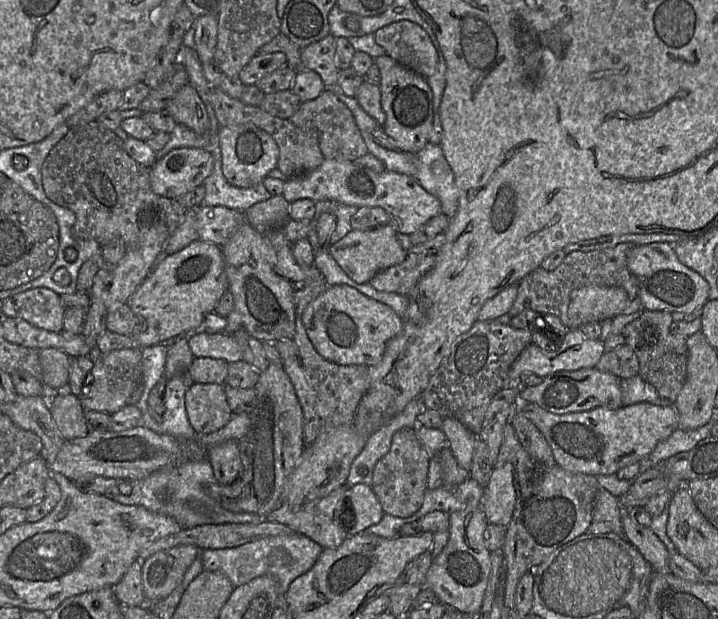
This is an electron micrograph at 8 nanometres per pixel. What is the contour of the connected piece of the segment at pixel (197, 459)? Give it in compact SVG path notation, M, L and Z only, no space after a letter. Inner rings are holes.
M163 344L144 347L142 352L143 363L143 391L139 401L135 404L142 413L141 425L156 433L168 434L174 437L181 448L181 461L169 468L163 468L151 475L134 480L132 492L129 495L118 494L109 498L125 505L143 506L146 509L175 519L183 528L190 528L205 524L225 523L258 523L266 521L264 517L252 513L236 513L224 509L218 501L208 494L208 486L218 483L210 461L207 458L207 448L199 434L190 424L185 409L185 393L187 391L181 376L167 379L165 363L168 347ZM162 383L163 402L165 412L160 420L153 418L153 411L148 406L148 397L155 386Z

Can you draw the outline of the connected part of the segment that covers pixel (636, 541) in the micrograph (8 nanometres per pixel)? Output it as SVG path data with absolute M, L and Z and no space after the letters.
M622 507L621 522L624 537L639 550L656 572L671 573L669 551L650 527L645 527L637 522L636 513L637 510L623 509Z

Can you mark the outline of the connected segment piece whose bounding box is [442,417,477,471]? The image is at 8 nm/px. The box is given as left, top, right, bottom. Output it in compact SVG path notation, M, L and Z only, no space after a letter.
M452 417L443 418L442 430L459 466L470 471L477 436L459 420Z

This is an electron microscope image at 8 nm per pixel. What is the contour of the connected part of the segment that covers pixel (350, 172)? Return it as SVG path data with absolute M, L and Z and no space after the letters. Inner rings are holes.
M324 159L316 169L285 181L282 196L289 202L311 199L314 202L337 201L345 205L361 207L381 207L390 217L390 224L397 233L412 235L429 220L442 213L440 201L428 193L410 175L395 171L377 173L353 161Z

